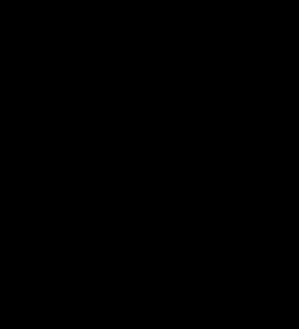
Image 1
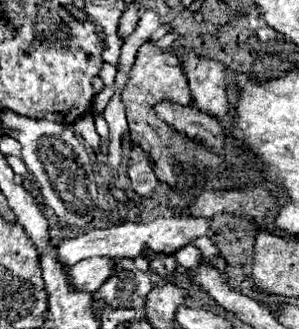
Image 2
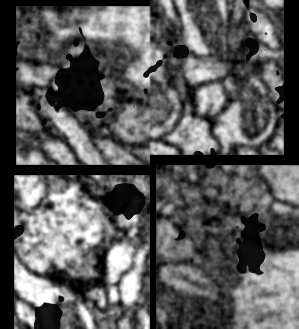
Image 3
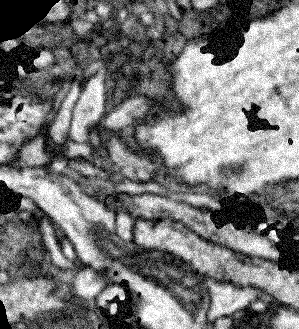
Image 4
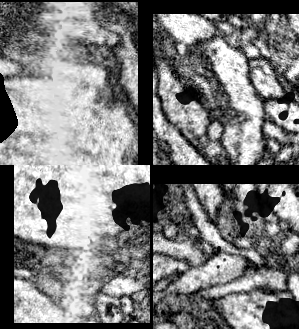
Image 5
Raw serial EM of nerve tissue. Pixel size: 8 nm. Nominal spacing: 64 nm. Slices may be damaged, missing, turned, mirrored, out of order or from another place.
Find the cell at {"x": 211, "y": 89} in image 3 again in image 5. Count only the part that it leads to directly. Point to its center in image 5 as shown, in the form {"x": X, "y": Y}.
{"x": 262, "y": 75}

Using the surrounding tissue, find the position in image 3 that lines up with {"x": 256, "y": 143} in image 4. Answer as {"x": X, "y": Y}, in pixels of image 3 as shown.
{"x": 121, "y": 42}

